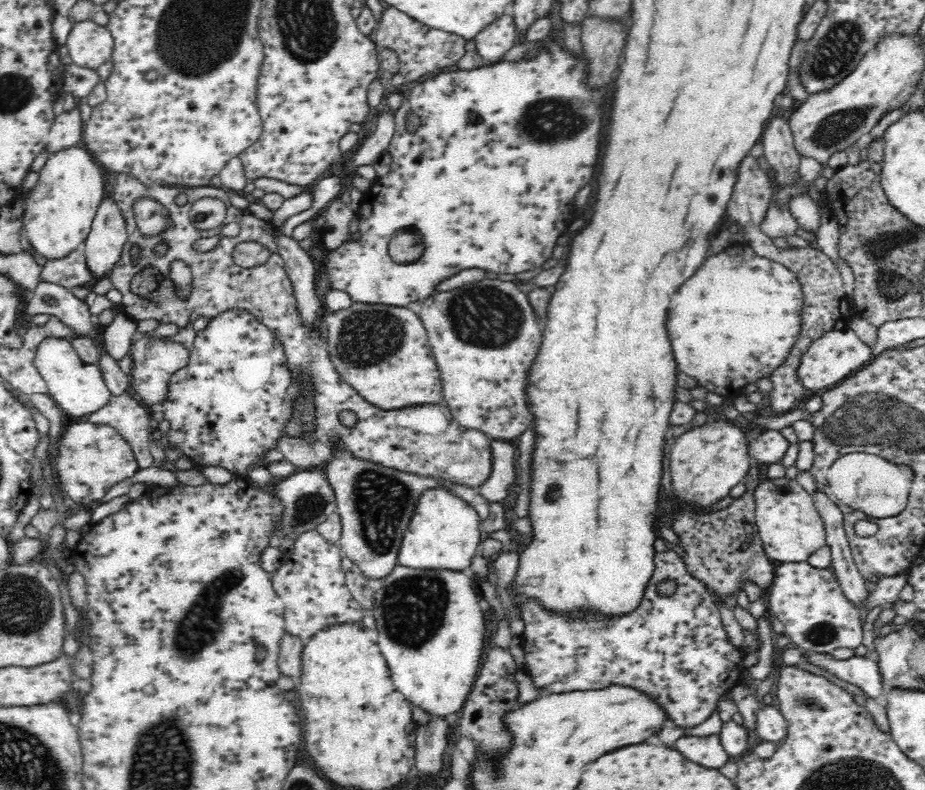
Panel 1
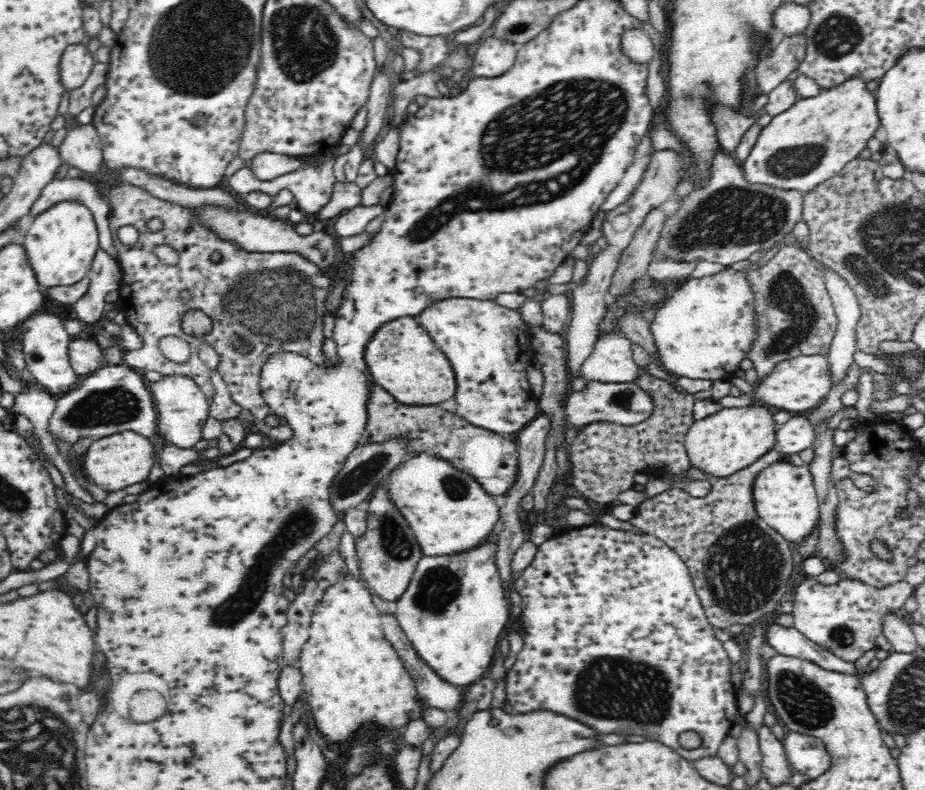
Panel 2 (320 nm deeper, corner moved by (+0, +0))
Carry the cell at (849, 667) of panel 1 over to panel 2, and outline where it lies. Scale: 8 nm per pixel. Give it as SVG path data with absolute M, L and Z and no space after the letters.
M779 624L768 626L766 642L780 655L792 656L801 660L808 660L814 665L828 671L848 676L860 676L855 662L843 660L820 645L804 636L799 630L784 628Z

